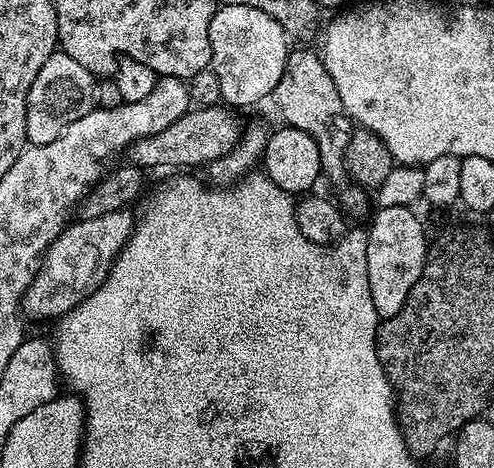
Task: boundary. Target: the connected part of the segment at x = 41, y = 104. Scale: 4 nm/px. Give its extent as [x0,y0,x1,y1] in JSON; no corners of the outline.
[26,49,96,147]

